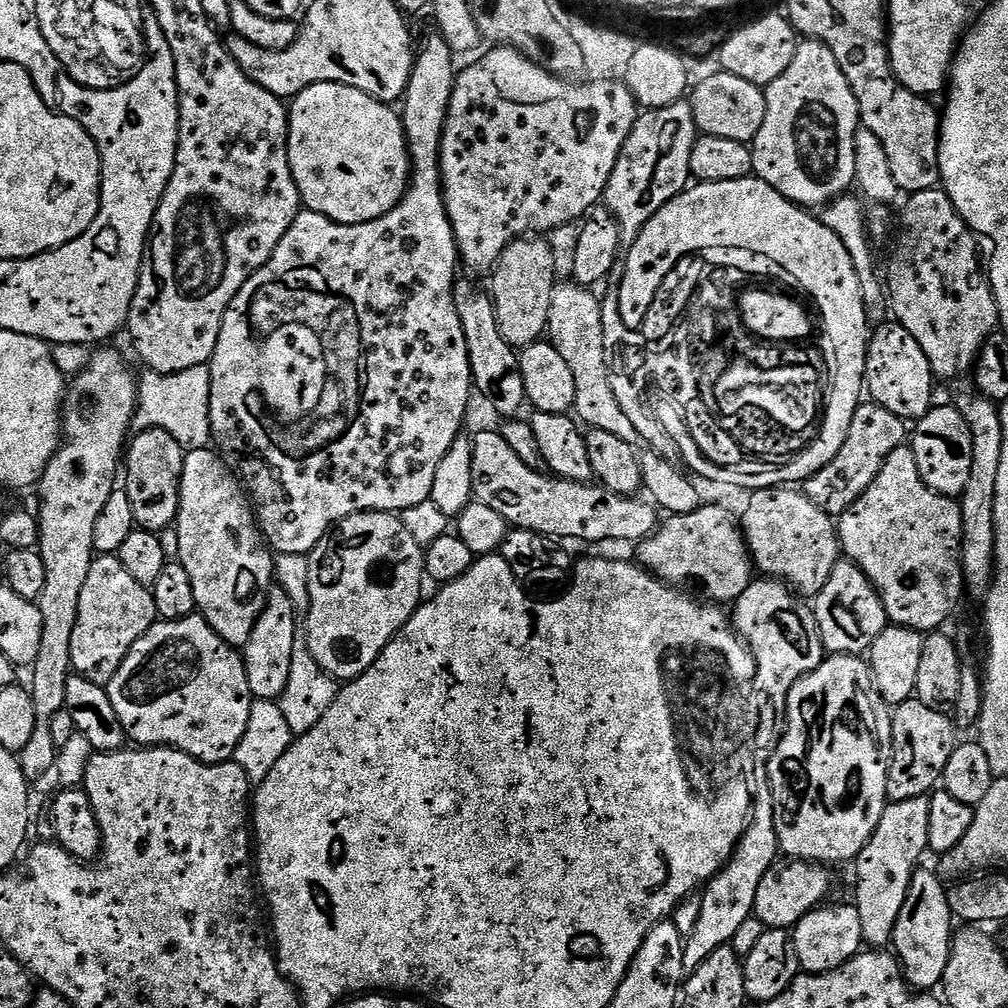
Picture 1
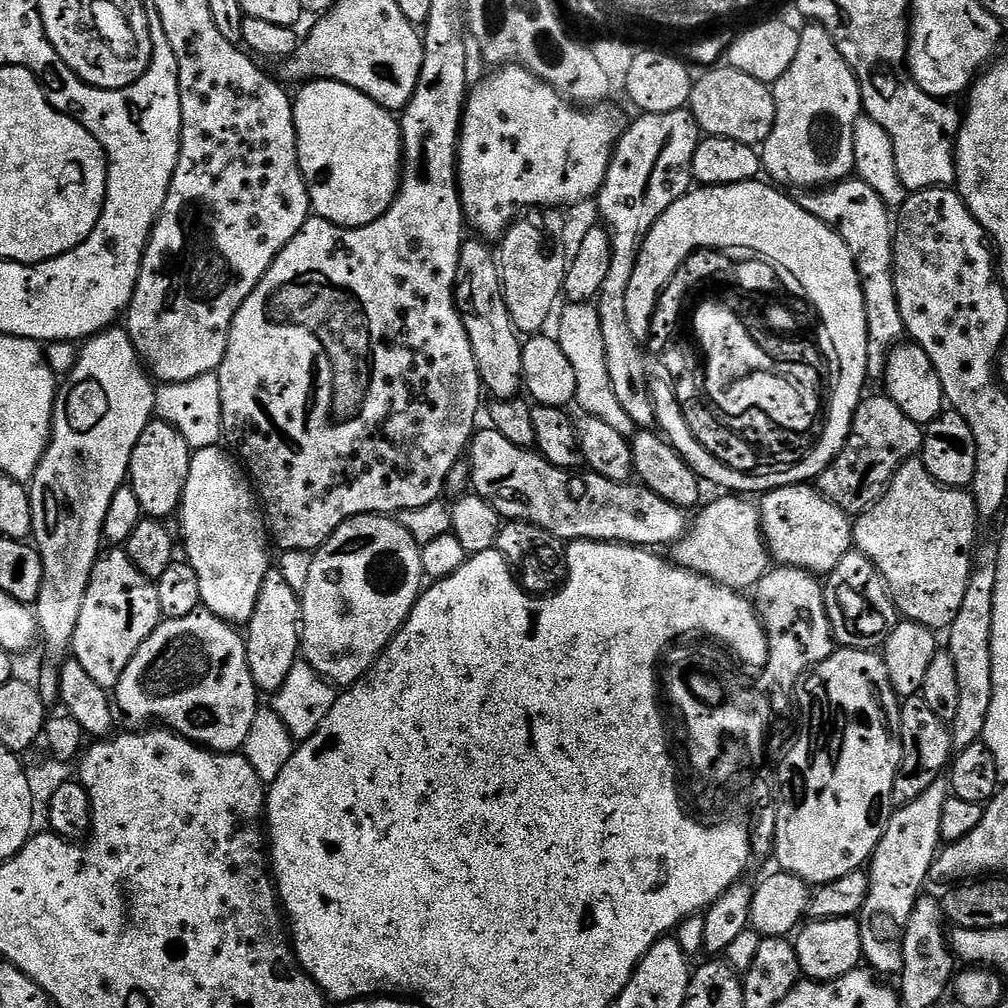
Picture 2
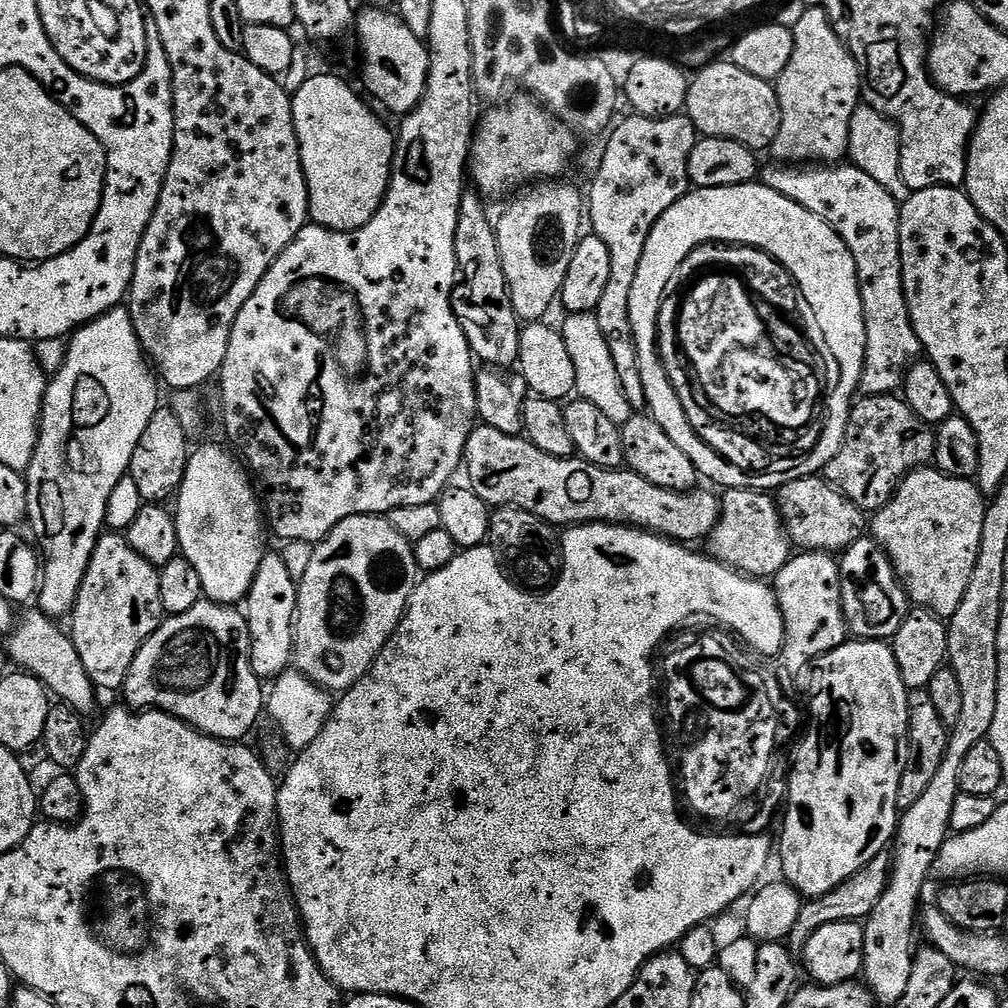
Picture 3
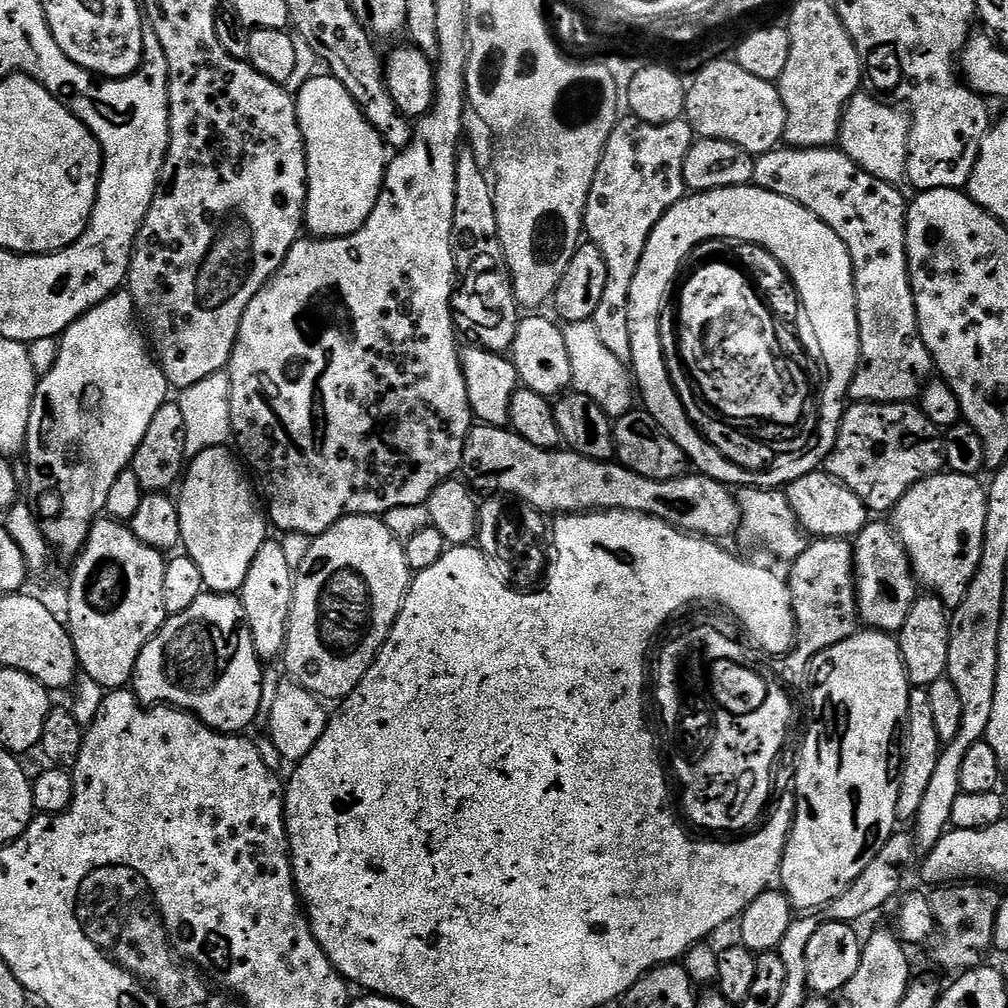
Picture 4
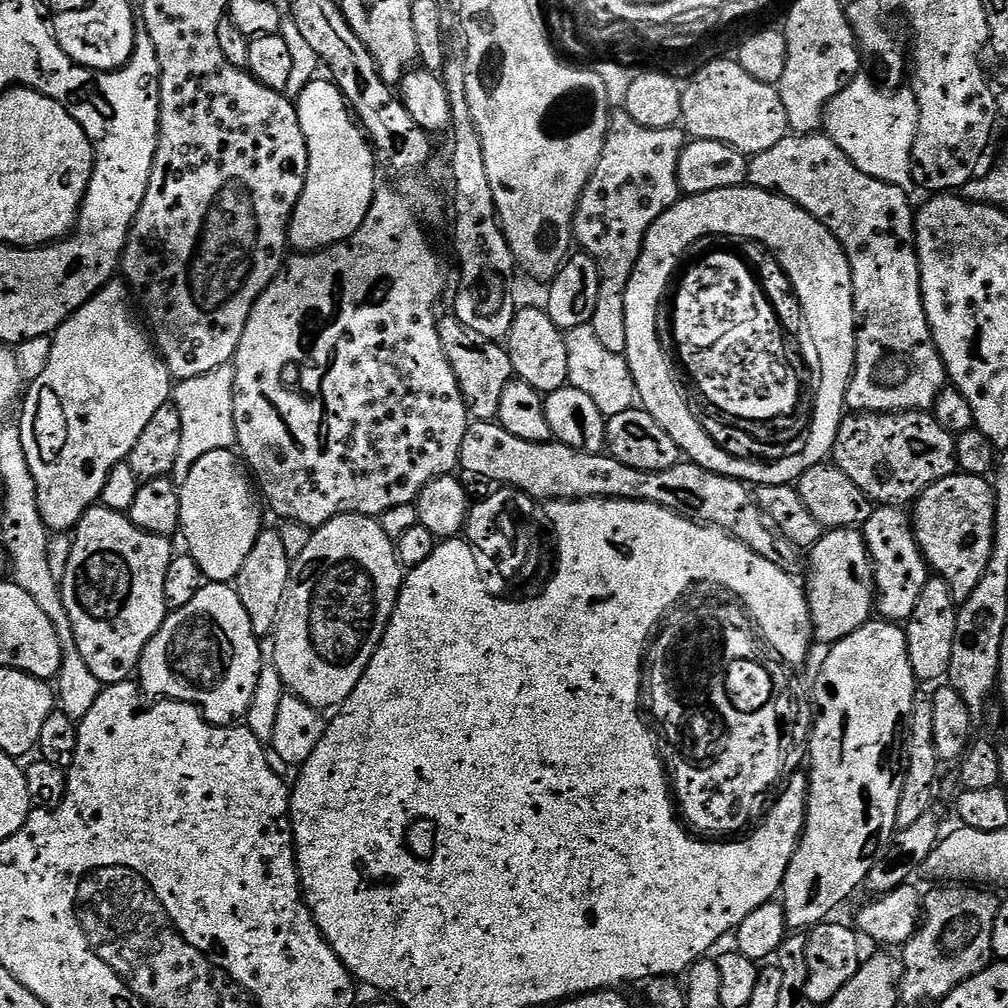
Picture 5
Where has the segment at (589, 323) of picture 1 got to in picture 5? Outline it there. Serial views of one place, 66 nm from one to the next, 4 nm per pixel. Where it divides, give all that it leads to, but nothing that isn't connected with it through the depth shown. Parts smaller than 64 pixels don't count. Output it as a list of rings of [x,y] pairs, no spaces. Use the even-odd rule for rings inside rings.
[[[591,324],[567,329],[564,341],[568,359],[568,384],[585,392],[598,405],[598,410],[602,410],[605,418],[637,407],[636,387],[627,360],[614,354],[614,350],[606,350],[598,334],[594,334]]]

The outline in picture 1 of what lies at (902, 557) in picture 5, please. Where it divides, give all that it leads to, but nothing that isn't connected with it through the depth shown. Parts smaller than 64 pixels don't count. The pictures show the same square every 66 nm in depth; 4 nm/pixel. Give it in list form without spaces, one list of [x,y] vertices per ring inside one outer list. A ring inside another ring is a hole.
[[[844,558],[830,574],[826,586],[814,598],[816,625],[825,649],[838,656],[860,656],[867,653],[878,634],[890,626],[876,587],[857,564]]]

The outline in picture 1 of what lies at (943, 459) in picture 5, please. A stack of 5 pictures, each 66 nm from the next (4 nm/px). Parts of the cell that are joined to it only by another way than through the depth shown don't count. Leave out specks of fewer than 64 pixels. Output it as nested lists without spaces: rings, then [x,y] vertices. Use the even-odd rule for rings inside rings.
[[[861,402],[856,407],[854,422],[850,422],[850,434],[846,434],[846,442],[842,442],[842,450],[822,470],[818,470],[808,480],[803,481],[802,491],[818,510],[827,516],[838,518],[866,490],[882,470],[882,466],[894,454],[894,450],[905,447],[906,421],[898,418],[898,414],[890,414],[883,406],[875,402]],[[905,428],[905,432],[904,432]]]

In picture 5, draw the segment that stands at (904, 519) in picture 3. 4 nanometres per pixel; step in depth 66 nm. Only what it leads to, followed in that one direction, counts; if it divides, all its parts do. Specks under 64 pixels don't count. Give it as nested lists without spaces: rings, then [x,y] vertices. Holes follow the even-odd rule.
[[[947,476],[942,478],[942,482],[931,484],[914,502],[915,508],[916,512],[911,513],[912,527],[916,530],[916,540],[920,543],[929,569],[948,583],[956,601],[963,602],[970,598],[970,594],[974,594],[974,586],[982,582],[982,574],[986,574],[986,566],[990,562],[994,546],[995,487],[983,476]]]

